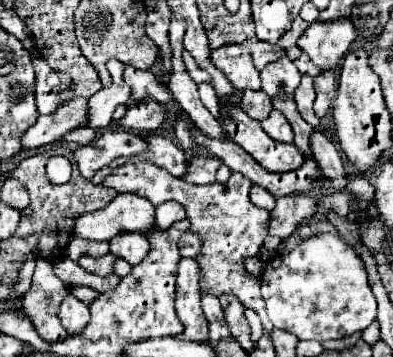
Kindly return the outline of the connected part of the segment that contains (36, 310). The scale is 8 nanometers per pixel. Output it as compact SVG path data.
M37 258L37 268L33 274L33 284L23 298L23 308L31 320L35 320L35 328L43 340L61 340L67 336L61 326L57 312L63 296L67 294L67 286L53 276L51 260Z

